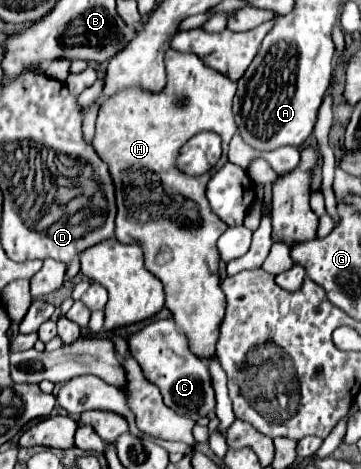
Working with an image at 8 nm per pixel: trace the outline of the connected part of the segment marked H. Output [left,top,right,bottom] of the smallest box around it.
[92,50,236,358]

